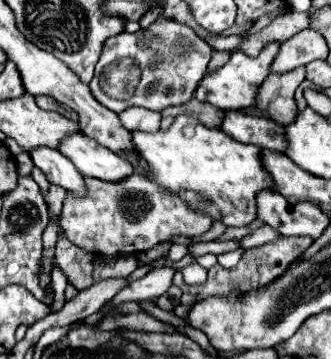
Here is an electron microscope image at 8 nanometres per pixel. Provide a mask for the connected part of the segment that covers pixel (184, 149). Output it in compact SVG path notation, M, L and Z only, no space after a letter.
M178 115L164 133L130 131L130 135L136 155L146 161L142 175L178 195L188 209L206 213L214 221L234 227L248 225L256 219L256 193L272 187L272 181L260 163L262 149L232 141L232 137L220 129L208 129L188 115Z

